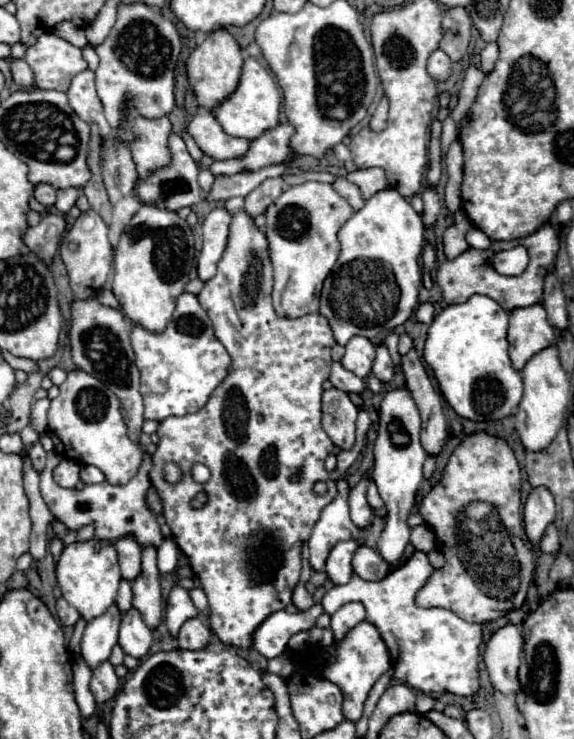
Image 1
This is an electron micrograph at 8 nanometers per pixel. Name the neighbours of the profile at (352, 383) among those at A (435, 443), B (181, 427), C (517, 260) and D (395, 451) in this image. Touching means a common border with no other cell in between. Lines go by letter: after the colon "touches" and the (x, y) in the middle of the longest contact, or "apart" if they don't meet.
A: apart
B: touches (329, 370)
C: apart
D: apart

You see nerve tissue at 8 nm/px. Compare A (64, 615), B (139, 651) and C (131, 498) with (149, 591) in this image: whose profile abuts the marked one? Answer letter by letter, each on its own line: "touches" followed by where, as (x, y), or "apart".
A: apart
B: touches (142, 617)
C: touches (149, 544)

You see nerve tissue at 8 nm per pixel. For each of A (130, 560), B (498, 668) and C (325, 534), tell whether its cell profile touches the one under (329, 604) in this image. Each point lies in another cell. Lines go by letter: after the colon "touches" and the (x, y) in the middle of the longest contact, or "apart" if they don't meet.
A: apart
B: touches (480, 653)
C: apart

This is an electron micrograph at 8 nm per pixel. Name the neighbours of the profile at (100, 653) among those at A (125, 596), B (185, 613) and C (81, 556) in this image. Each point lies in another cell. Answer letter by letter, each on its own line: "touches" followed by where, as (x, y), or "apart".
A: touches (118, 607)
B: apart
C: touches (102, 613)

